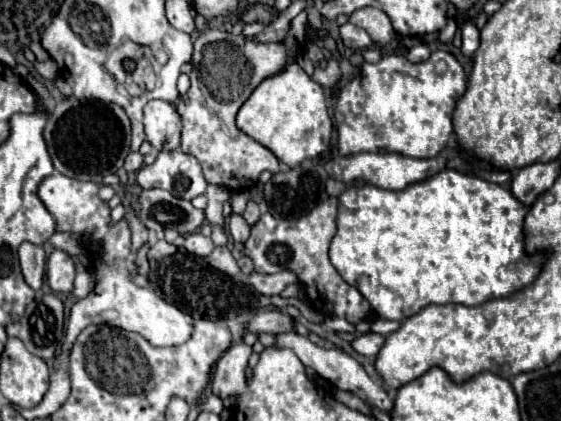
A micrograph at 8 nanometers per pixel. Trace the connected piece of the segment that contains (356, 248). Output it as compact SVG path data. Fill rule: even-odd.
M441 170L421 182L409 184L405 190L393 192L393 190L383 190L377 186L349 186L341 196L339 196L339 214L337 214L337 234L331 240L331 248L329 248L329 260L335 266L335 270L341 274L341 278L351 284L353 288L357 288L361 292L361 296L373 306L373 312L381 318L387 320L405 320L411 318L413 314L417 314L423 306L427 304L465 304L465 306L477 306L483 304L487 300L493 298L503 298L513 294L515 290L527 286L529 282L535 280L537 272L541 270L543 264L543 256L541 254L525 254L525 242L523 242L523 222L525 222L525 214L527 208L503 186L481 180L477 176L467 176L461 174L457 170Z

